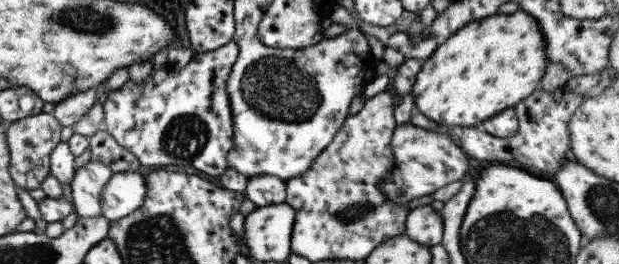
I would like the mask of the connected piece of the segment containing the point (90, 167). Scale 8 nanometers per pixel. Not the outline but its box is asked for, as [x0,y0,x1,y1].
[70,161,114,217]

